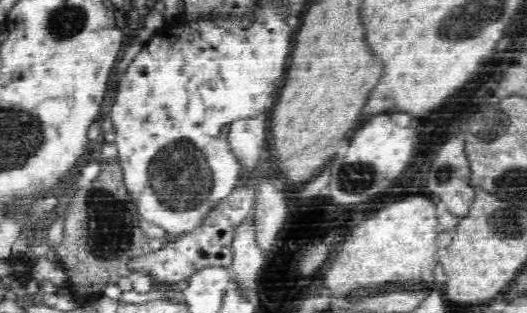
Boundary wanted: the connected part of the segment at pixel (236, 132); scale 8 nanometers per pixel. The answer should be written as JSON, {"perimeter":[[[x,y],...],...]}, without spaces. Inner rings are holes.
{"perimeter":[[[262,116],[234,120],[230,123],[228,143],[230,151],[240,159],[240,181],[244,183],[252,176],[261,153],[261,140],[266,132],[266,120]]]}

